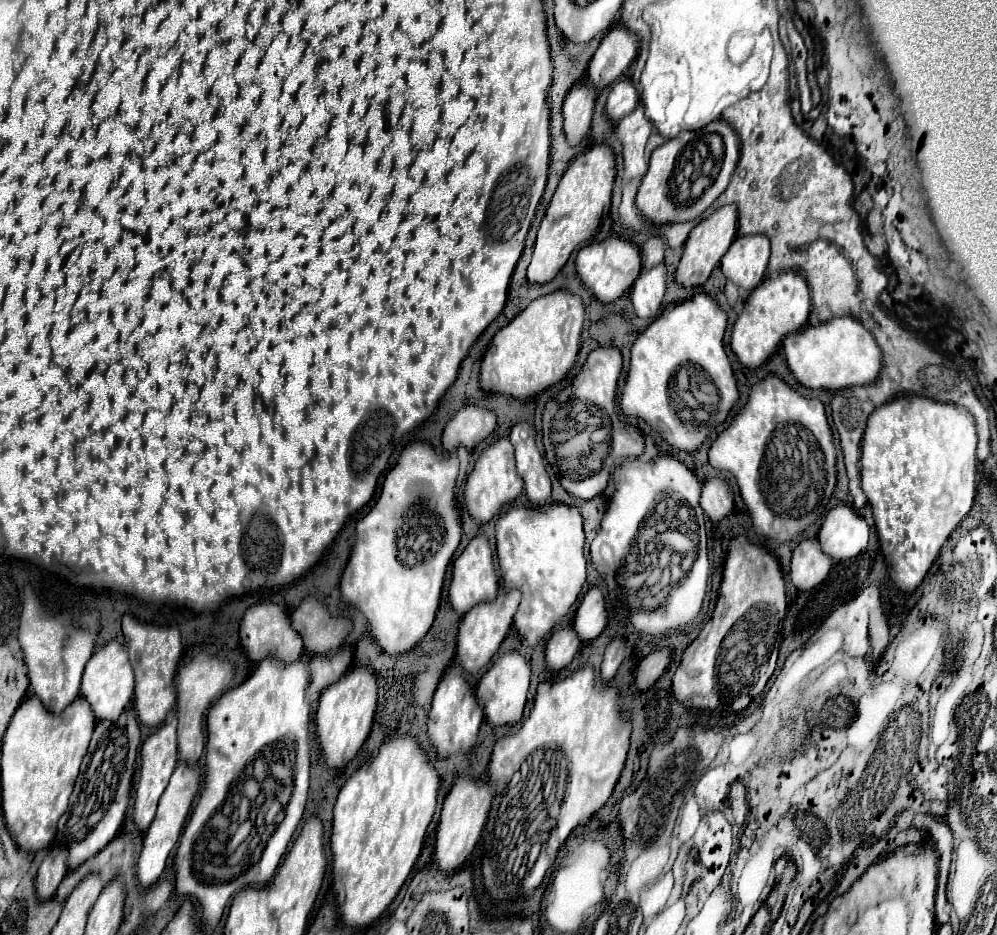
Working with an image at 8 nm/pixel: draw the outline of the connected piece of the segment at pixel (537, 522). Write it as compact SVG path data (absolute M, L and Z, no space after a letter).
M549 504L539 508L509 506L497 520L497 562L507 590L521 592L521 604L513 626L521 640L535 648L569 614L585 584L585 532L575 506Z

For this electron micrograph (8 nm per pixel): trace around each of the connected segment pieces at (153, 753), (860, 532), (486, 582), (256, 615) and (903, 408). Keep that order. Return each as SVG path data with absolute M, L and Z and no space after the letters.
M173 712L167 718L167 722L159 726L159 730L151 734L141 746L141 776L139 776L139 784L135 790L135 808L133 808L133 818L135 818L135 826L139 832L145 832L149 824L153 822L155 812L157 812L157 802L163 790L167 788L167 782L175 766L177 766L177 716Z
M835 506L817 536L823 552L833 560L847 560L869 544L869 526L851 506Z
M483 534L475 536L467 548L461 552L461 556L453 562L453 580L449 586L449 600L457 614L467 614L473 606L481 602L493 602L499 592L499 580L495 576L495 564L493 564L493 552L489 548L489 542Z
M257 604L251 606L239 626L239 636L241 636L241 644L247 652L247 658L251 662L261 662L269 656L275 656L277 662L281 664L289 664L293 660L297 660L303 654L303 640L301 636L291 628L291 620L287 610L275 606L275 604Z
M905 396L879 406L867 422L861 448L861 488L871 504L881 552L895 588L911 594L939 556L941 546L967 516L977 492L977 430L965 408L923 396Z

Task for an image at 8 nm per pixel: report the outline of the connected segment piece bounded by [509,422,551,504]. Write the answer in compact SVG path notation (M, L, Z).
M525 422L515 424L509 440L515 448L517 474L525 484L525 494L529 502L545 504L551 498L551 482L535 444L535 430Z

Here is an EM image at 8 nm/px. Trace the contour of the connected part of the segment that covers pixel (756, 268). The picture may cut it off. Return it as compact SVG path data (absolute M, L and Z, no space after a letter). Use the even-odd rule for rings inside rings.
M763 234L737 236L721 260L721 270L737 288L757 288L767 272L771 248L769 238Z

